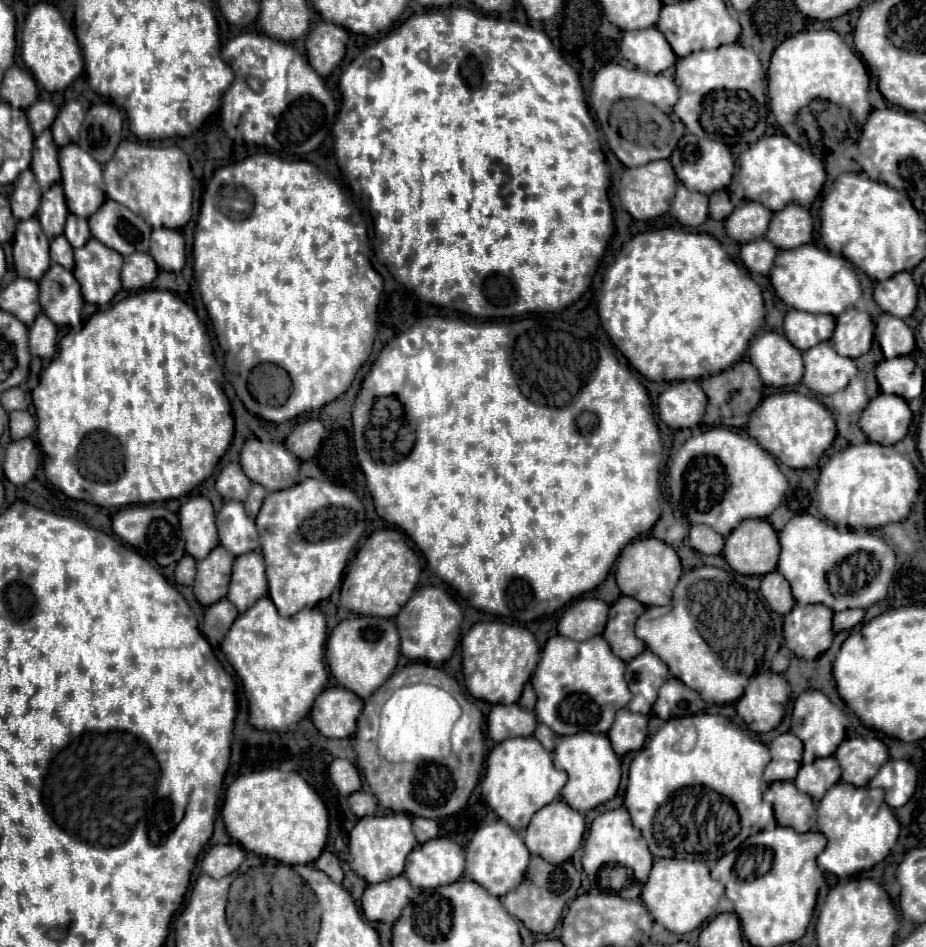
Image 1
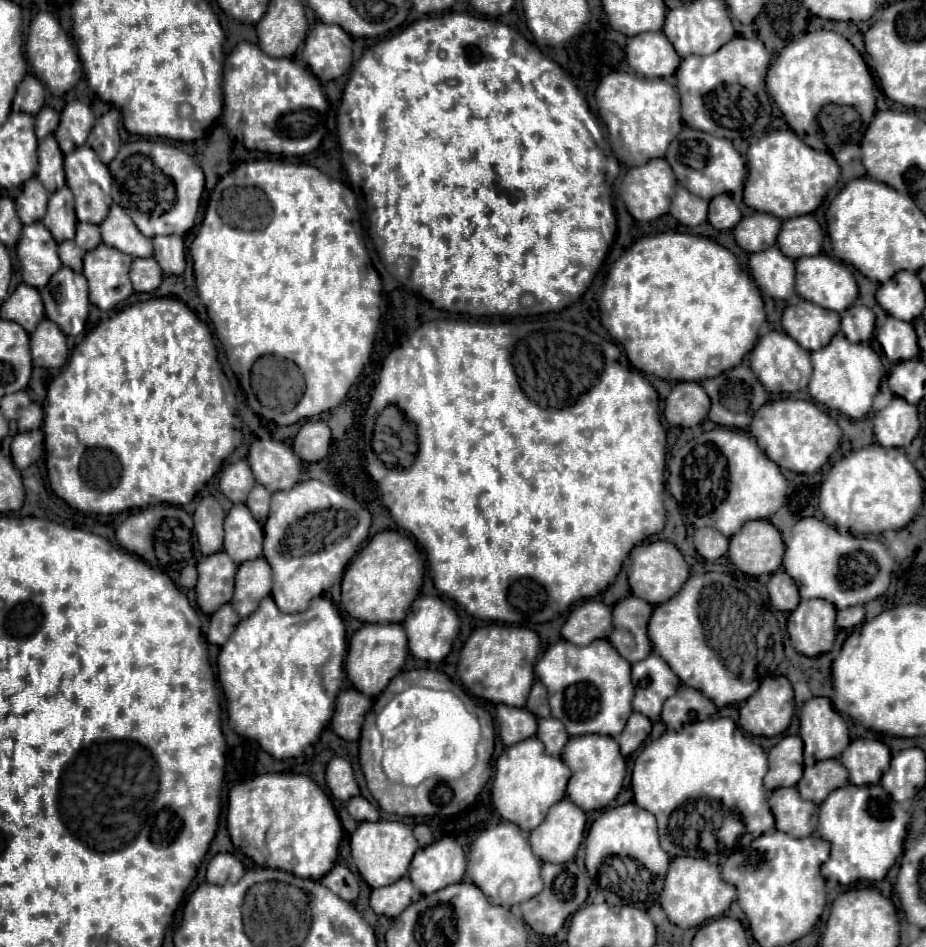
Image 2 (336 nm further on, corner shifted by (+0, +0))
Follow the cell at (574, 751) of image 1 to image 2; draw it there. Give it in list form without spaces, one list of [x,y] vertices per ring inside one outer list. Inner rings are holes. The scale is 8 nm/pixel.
[[[585,734],[581,738],[569,738],[563,750],[563,762],[571,770],[571,780],[567,784],[567,798],[587,810],[597,810],[615,800],[623,786],[625,778],[625,758],[619,752],[619,746],[609,736]]]

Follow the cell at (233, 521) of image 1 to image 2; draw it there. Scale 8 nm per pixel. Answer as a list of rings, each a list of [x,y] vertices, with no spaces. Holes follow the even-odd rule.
[[[235,504],[225,516],[225,544],[223,550],[233,558],[235,564],[259,558],[263,554],[263,528],[249,514],[245,504]]]

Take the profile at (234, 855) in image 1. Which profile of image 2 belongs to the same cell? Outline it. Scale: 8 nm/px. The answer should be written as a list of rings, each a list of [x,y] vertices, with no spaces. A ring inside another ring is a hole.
[[[229,852],[217,854],[207,864],[207,880],[209,882],[239,882],[245,874],[243,864]]]

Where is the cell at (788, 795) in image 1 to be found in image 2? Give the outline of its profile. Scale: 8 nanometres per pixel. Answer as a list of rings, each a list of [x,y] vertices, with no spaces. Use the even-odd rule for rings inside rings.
[[[777,788],[769,798],[777,830],[801,838],[817,828],[817,804],[803,800],[797,788]]]

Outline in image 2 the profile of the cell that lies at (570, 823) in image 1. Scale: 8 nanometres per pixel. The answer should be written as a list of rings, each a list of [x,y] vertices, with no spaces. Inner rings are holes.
[[[563,798],[553,804],[545,822],[531,830],[529,842],[543,862],[569,862],[575,858],[577,848],[585,834],[585,812]]]

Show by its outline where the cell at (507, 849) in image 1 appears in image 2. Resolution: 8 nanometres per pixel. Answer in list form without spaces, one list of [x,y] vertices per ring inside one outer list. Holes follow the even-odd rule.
[[[500,821],[480,832],[471,844],[471,856],[467,856],[467,880],[483,890],[483,894],[501,906],[513,906],[525,902],[541,892],[541,860],[531,852],[527,834],[511,822]]]

